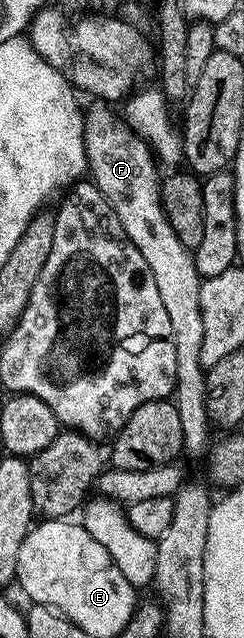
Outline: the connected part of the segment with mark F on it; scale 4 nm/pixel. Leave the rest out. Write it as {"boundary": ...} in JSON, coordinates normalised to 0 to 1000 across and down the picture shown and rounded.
{"boundary":[[[406,161],[393,166],[393,171],[352,172],[340,193],[365,277],[496,343],[512,368],[570,389],[578,400],[594,400],[594,412],[611,412],[611,425],[627,425],[643,456],[660,456],[676,487],[693,487],[701,528],[725,544],[709,627],[742,650],[762,715],[816,716],[832,708],[852,708],[873,677],[865,652],[848,647],[848,586],[828,569],[840,506],[824,484],[824,436],[787,392],[754,387],[742,375],[725,375],[668,329],[660,273],[639,241],[566,208],[537,207],[516,188],[488,185],[484,190],[439,172],[451,169],[434,163]]]}

